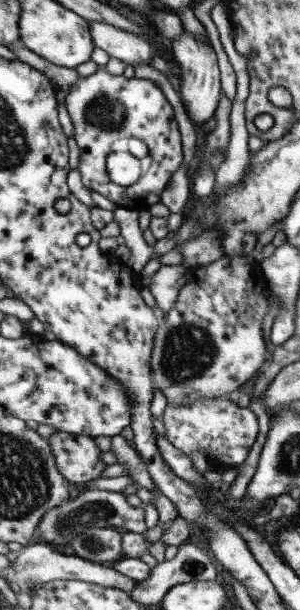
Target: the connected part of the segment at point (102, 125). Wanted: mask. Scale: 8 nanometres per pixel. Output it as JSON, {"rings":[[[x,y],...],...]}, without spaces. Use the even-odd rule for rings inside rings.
{"rings":[[[100,67],[95,75],[80,77],[71,87],[65,103],[74,128],[74,139],[82,149],[79,171],[85,187],[120,208],[140,213],[160,203],[161,193],[167,189],[173,173],[179,171],[183,163],[183,137],[175,119],[175,107],[165,97],[163,89],[151,79],[127,79],[123,75],[111,75]],[[122,138],[143,141],[152,158],[149,169],[131,186],[118,185],[107,171],[111,143]]]}

